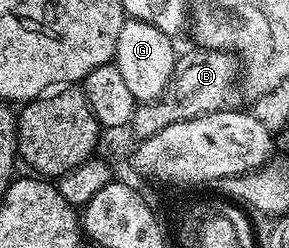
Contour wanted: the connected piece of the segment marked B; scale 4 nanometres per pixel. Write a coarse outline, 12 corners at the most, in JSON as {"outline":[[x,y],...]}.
{"outline":[[178,55],[158,102],[136,105],[136,139],[239,103],[241,58]]}

